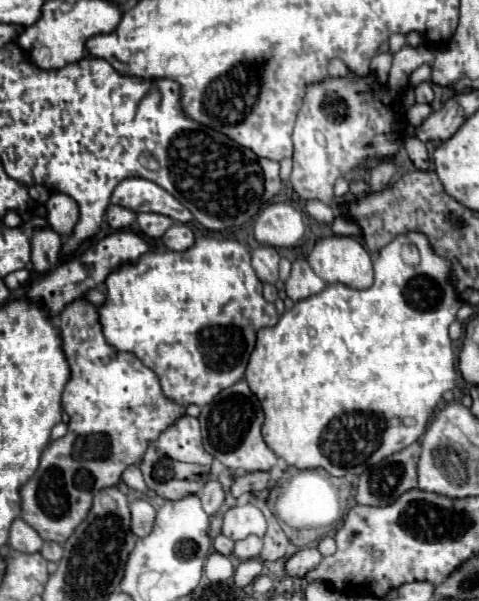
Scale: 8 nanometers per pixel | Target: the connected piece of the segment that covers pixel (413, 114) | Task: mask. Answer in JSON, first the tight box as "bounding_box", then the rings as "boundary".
{"bounding_box":[407,105,431,125],"boundary":[[[413,105],[409,111],[407,111],[407,119],[411,125],[421,125],[431,113],[431,105]]]}

